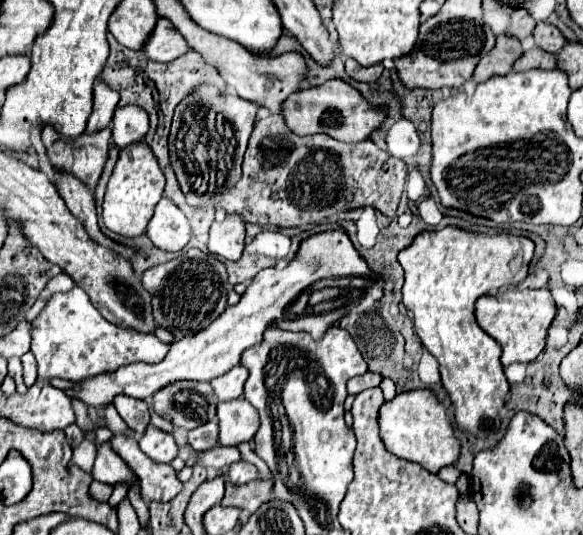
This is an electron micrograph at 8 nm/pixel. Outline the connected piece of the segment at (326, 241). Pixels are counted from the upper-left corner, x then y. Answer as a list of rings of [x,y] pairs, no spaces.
[[[335,228],[335,230],[313,234],[301,242],[295,258],[285,268],[261,270],[251,280],[251,284],[247,286],[247,290],[243,292],[241,300],[235,306],[227,306],[219,318],[215,318],[205,330],[193,334],[193,338],[189,336],[189,338],[183,338],[179,342],[173,342],[169,354],[161,362],[157,362],[153,366],[147,366],[143,362],[121,366],[115,372],[107,372],[107,374],[99,374],[99,376],[83,380],[79,390],[65,390],[65,392],[67,392],[67,396],[81,398],[87,406],[101,408],[101,406],[113,402],[113,398],[117,394],[127,394],[131,398],[145,400],[175,380],[209,382],[209,380],[225,374],[233,366],[237,366],[239,356],[245,348],[257,346],[261,342],[263,332],[265,332],[267,324],[271,322],[271,318],[277,320],[279,326],[285,330],[293,330],[293,332],[303,330],[303,332],[311,334],[313,338],[325,336],[329,326],[335,320],[343,318],[343,314],[345,314],[343,310],[333,310],[333,312],[325,312],[325,314],[303,314],[303,316],[291,314],[291,306],[297,302],[301,292],[307,290],[313,282],[317,282],[321,278],[333,278],[333,276],[365,276],[365,278],[369,278],[373,274],[375,274],[373,268],[367,264],[367,260],[351,244],[345,228]]]

